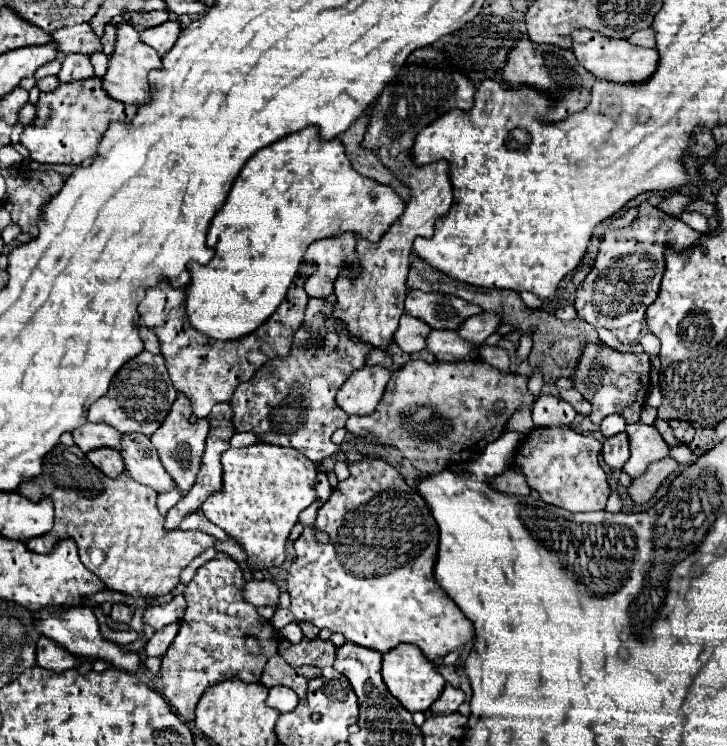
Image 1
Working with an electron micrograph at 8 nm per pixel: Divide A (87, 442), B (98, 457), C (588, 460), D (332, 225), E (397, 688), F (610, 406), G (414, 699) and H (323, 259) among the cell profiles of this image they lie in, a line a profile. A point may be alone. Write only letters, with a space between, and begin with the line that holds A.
A
B
C
D
E G
F
H

